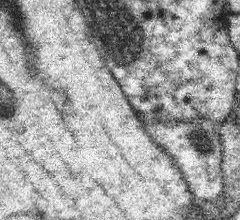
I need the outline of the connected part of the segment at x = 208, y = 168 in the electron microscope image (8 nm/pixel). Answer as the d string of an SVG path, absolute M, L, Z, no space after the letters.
M140 114L139 117L151 140L173 159L174 165L182 172L183 180L196 202L203 199L216 199L223 194L224 186L221 170L223 149L221 149L219 130L215 127L213 120L199 117L195 121L185 121L183 125L173 126L161 123L155 117L152 120L151 117L143 117Z

